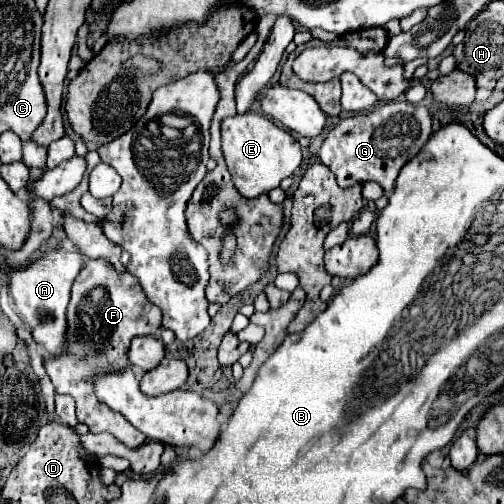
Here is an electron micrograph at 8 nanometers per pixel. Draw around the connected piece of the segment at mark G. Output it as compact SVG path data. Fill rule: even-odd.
M408 101L376 103L370 111L344 115L344 119L330 129L320 147L320 161L332 169L340 187L376 181L390 193L400 169L420 153L430 135L432 119L424 105L412 105Z

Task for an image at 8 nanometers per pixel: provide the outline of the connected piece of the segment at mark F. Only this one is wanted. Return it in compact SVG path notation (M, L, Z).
M92 259L80 271L72 287L72 299L68 305L68 353L56 359L46 359L44 367L52 379L56 393L72 395L76 401L76 415L80 423L88 425L92 433L112 433L126 447L134 449L146 441L144 433L138 433L120 413L114 413L110 407L102 405L94 397L92 375L104 367L126 367L130 341L138 335L148 335L160 329L160 309L150 305L142 293L136 277L130 273L116 273L110 261Z

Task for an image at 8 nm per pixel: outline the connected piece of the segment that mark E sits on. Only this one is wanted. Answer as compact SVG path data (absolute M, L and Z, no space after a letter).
M244 113L222 121L222 153L232 173L232 181L242 197L258 197L280 187L280 181L290 177L302 163L300 143L264 115Z

